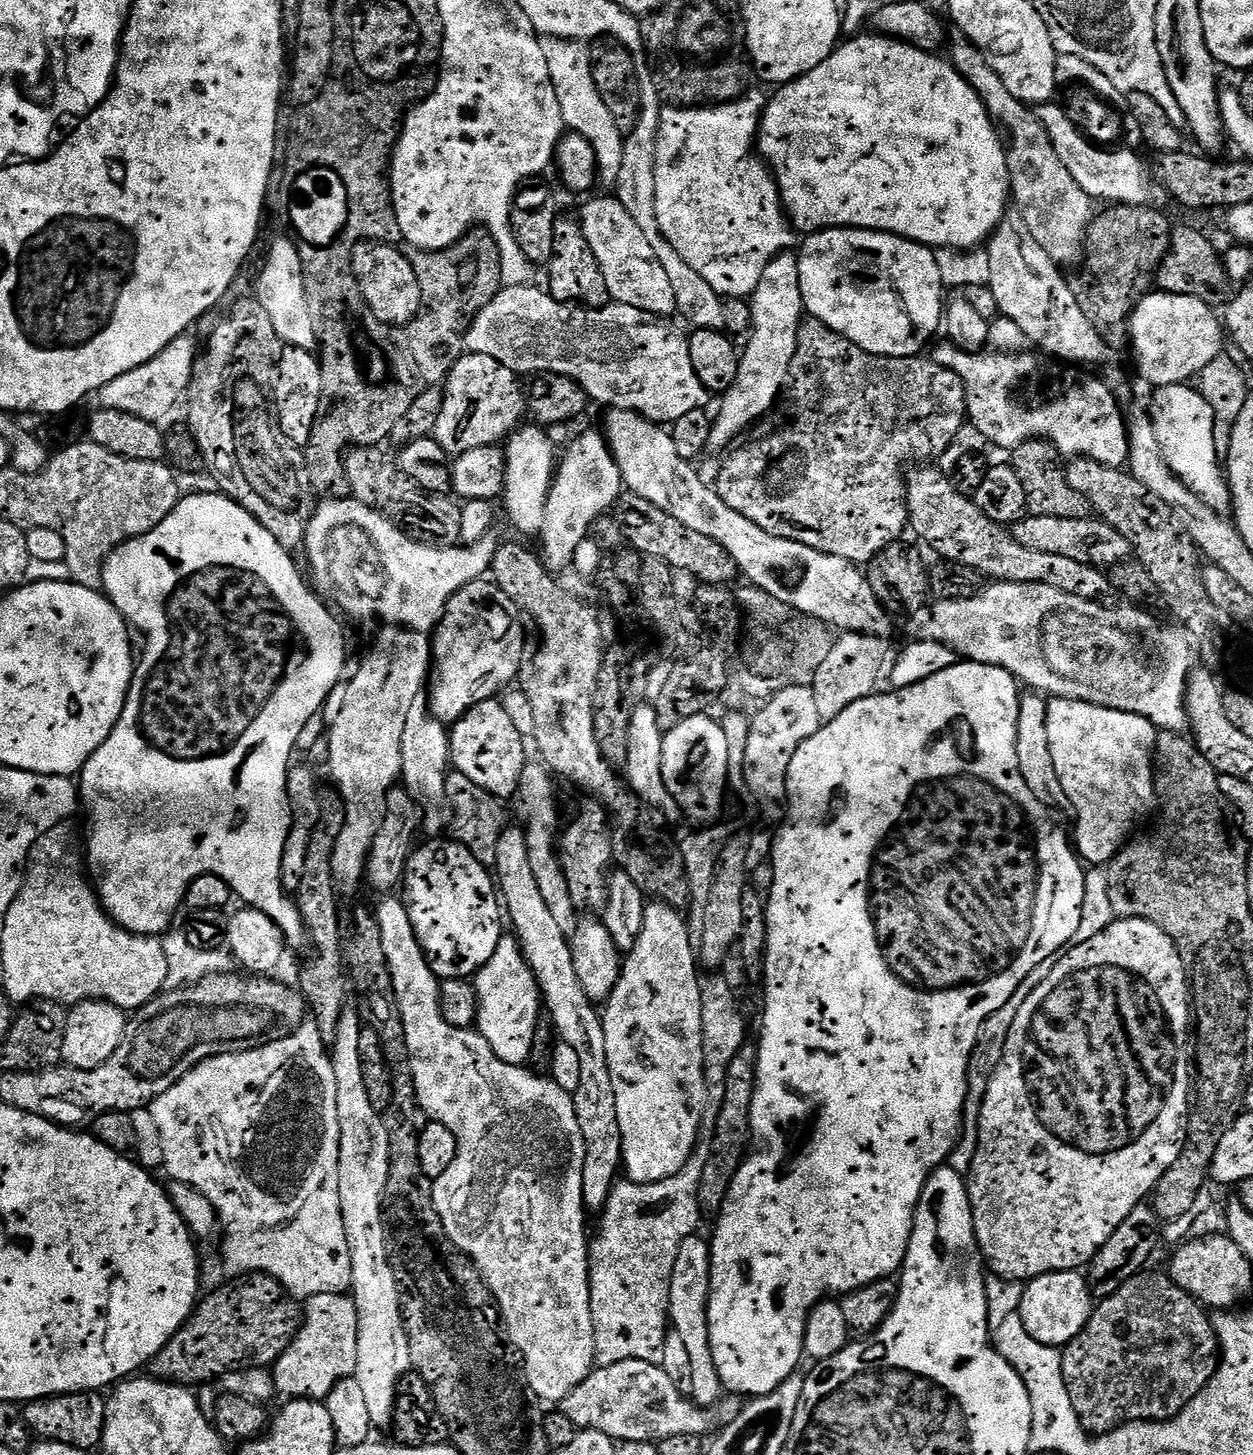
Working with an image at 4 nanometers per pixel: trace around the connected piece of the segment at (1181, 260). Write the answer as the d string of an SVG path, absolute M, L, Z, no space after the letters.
M1173 227L1170 250L1156 271L1154 284L1161 292L1193 296L1207 300L1213 306L1223 305L1229 299L1230 281L1224 269L1221 253L1196 228Z

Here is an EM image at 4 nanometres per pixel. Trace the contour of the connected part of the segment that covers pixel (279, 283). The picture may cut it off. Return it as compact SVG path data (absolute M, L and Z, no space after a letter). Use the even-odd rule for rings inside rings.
M283 239L274 241L268 252L268 261L260 272L258 299L266 306L266 314L270 314L270 322L274 322L274 330L281 342L293 348L312 350L318 344L318 329L314 326L314 318L309 317L300 248L295 240Z

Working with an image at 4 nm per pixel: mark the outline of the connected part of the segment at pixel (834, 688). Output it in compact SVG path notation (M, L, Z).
M840 632L833 639L830 655L822 662L822 670L816 675L816 696L820 699L820 719L827 722L838 718L846 706L854 706L867 696L881 691L880 683L889 679L896 664L897 653L892 652L891 639L882 636L867 636L861 632Z

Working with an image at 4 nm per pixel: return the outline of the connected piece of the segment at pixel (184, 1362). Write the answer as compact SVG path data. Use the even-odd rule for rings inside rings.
M250 1272L247 1274L240 1274L235 1277L233 1284L224 1284L217 1292L212 1292L203 1297L197 1303L195 1312L192 1317L182 1325L174 1334L174 1338L170 1338L170 1342L166 1346L162 1346L162 1350L156 1357L152 1359L150 1365L151 1375L157 1380L165 1381L169 1384L183 1384L185 1386L208 1386L213 1382L219 1381L221 1376L230 1374L231 1372L247 1372L249 1368L268 1368L275 1364L276 1359L282 1355L298 1334L300 1325L302 1323L302 1308L298 1303L297 1297L289 1294L280 1283L277 1282L270 1274L265 1272Z

